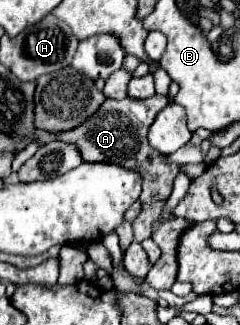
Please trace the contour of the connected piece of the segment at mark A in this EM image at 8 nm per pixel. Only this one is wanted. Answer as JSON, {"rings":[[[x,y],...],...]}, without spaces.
{"rings":[[[154,95],[148,99],[134,99],[134,97],[124,97],[120,101],[116,99],[106,99],[106,103],[96,111],[96,115],[92,119],[88,119],[88,123],[82,123],[80,127],[76,127],[74,131],[64,131],[64,133],[48,133],[42,129],[36,129],[36,133],[28,139],[38,139],[40,145],[48,143],[50,139],[62,139],[68,143],[76,143],[82,159],[84,161],[102,161],[102,163],[118,163],[122,167],[130,167],[136,171],[142,171],[144,183],[142,183],[142,197],[138,203],[134,203],[134,207],[130,207],[126,211],[126,221],[134,221],[144,203],[150,201],[158,201],[158,199],[168,199],[172,193],[172,183],[174,177],[180,169],[184,169],[188,173],[190,179],[196,179],[198,175],[202,175],[202,171],[206,169],[206,165],[198,163],[198,165],[178,165],[178,163],[168,163],[166,157],[156,151],[154,147],[150,147],[148,143],[148,127],[152,125],[154,117],[168,105],[168,97],[166,95]]]}

